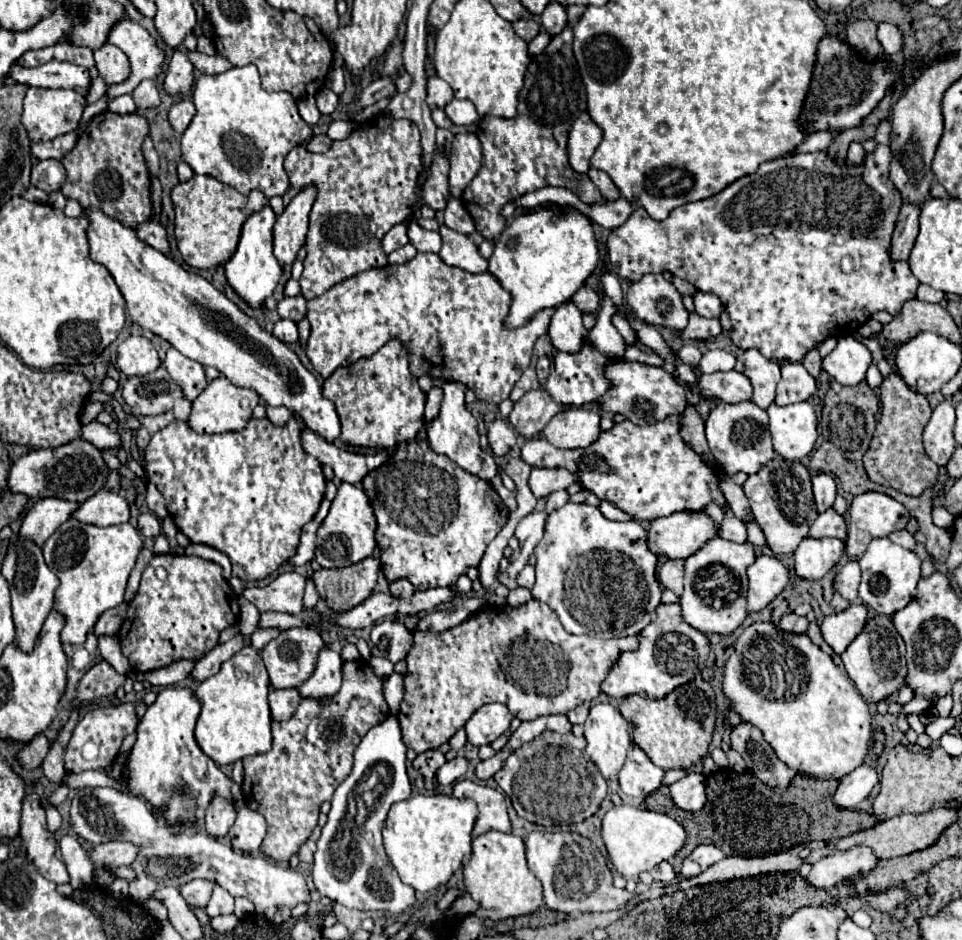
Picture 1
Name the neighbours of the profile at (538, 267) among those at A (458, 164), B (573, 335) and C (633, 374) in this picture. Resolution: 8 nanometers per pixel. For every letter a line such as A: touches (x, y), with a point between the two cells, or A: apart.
A: apart
B: touches (561, 303)
C: apart

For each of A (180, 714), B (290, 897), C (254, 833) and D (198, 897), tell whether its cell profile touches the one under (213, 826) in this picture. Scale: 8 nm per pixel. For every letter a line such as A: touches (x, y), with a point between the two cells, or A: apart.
A: touches (212, 798)
B: touches (212, 835)
C: touches (232, 824)
D: apart

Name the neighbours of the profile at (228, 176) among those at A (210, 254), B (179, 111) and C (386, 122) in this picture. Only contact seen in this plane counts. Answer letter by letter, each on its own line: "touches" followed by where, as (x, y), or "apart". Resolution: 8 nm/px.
A: touches (222, 183)
B: touches (193, 117)
C: touches (284, 160)

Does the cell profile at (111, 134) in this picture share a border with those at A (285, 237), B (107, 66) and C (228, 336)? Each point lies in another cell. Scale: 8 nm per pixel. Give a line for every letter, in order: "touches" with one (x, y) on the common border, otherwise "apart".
A: apart
B: apart
C: touches (110, 216)

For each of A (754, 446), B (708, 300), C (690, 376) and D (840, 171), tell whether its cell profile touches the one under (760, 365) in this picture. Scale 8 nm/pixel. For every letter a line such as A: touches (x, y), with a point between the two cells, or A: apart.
A: touches (758, 405)
B: apart
C: apart
D: touches (763, 355)

